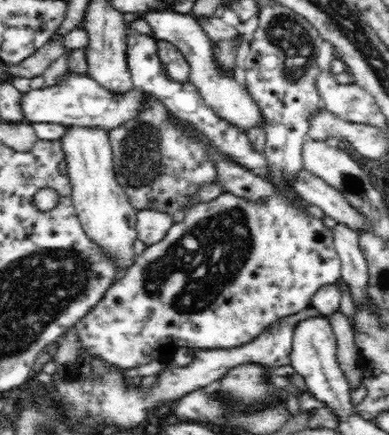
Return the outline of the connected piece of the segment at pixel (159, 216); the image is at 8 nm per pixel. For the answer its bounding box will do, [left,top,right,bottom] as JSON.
[136,210,172,247]

